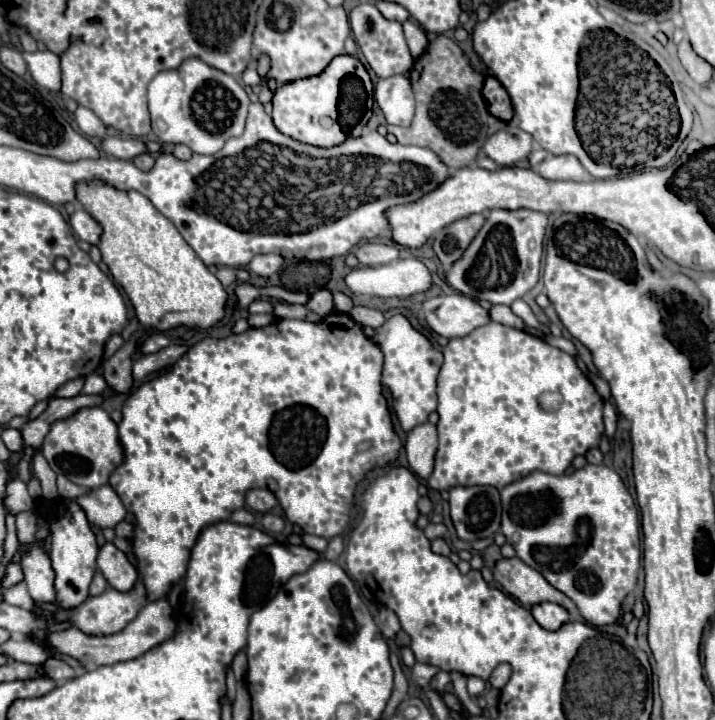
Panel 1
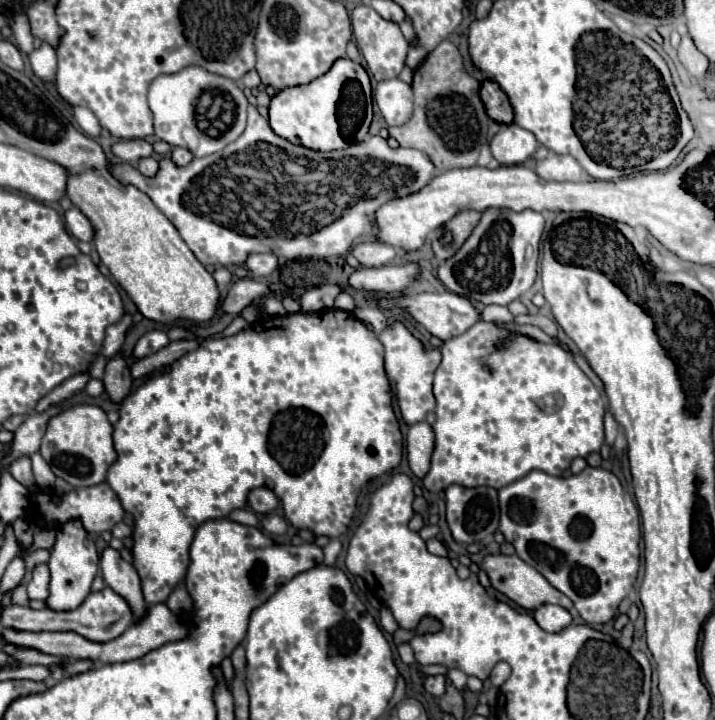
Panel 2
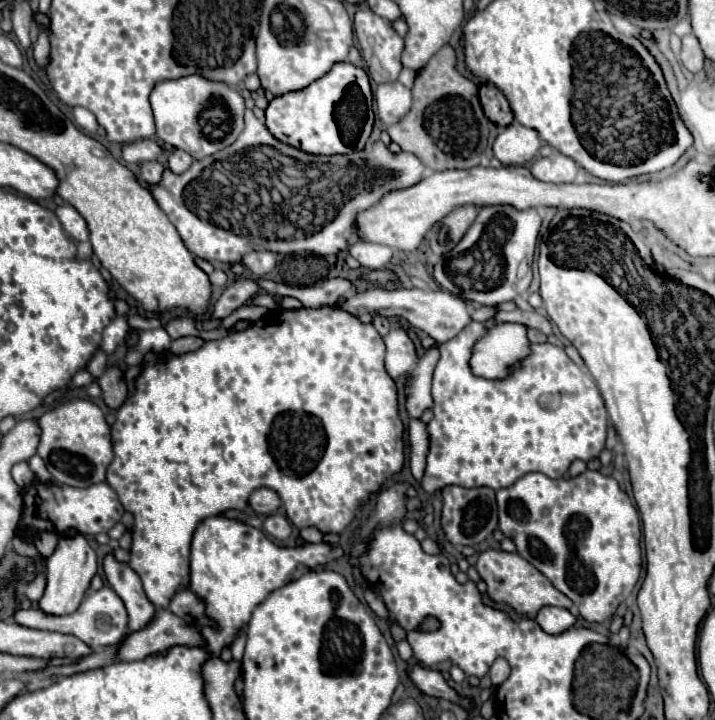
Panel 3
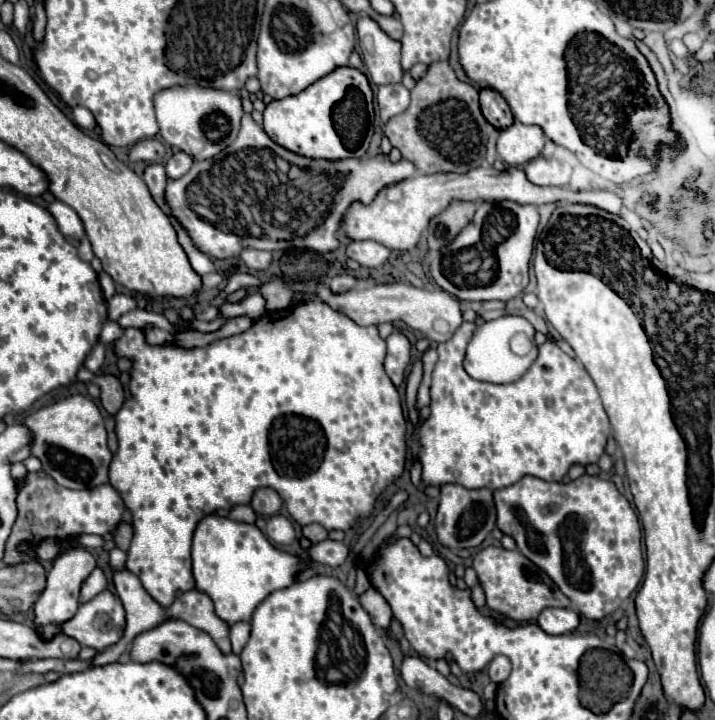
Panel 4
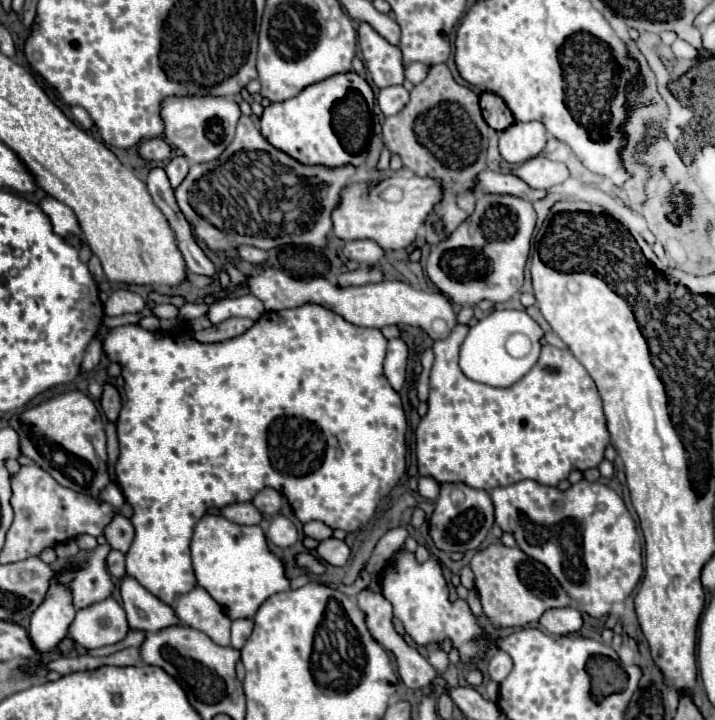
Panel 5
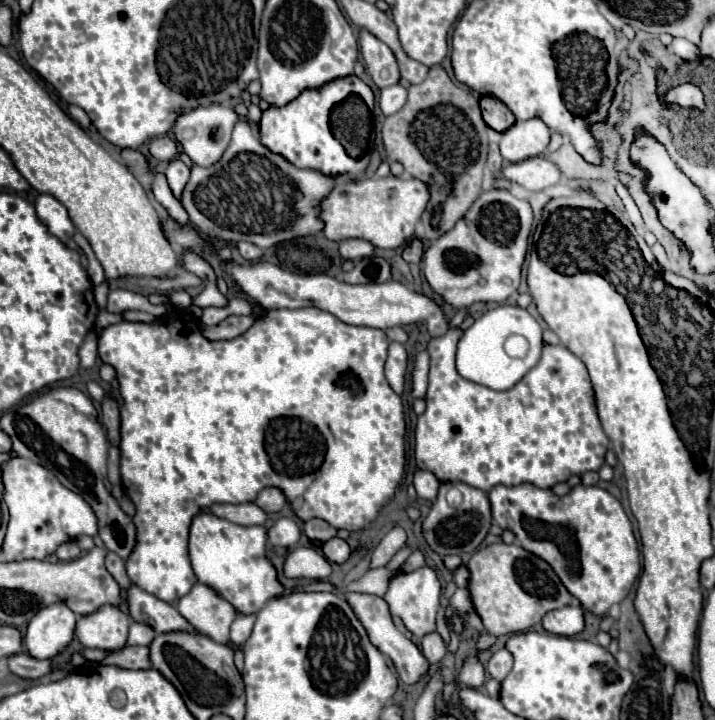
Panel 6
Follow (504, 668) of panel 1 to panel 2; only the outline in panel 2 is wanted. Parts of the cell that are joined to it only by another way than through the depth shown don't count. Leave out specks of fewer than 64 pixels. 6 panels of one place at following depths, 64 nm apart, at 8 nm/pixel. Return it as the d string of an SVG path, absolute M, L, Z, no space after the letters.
M498 662L490 672L490 680L494 686L502 686L508 680L508 676L510 676L510 666L506 662Z

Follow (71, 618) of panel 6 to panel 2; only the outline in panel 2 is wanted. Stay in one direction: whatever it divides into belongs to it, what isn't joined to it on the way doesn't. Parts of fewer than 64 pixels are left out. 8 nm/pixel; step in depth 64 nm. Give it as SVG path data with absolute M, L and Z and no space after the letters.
M72 520L58 528L56 544L50 552L48 560L50 568L50 594L46 598L46 606L56 612L76 610L84 598L90 594L90 584L98 572L98 552L88 532L84 532L78 520Z

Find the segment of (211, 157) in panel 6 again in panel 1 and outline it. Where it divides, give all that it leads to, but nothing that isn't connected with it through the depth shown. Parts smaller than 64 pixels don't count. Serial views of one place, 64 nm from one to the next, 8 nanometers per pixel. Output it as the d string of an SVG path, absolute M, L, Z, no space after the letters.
M188 58L172 72L160 72L148 84L152 130L164 144L186 144L196 154L216 154L226 140L244 132L250 98L236 78Z

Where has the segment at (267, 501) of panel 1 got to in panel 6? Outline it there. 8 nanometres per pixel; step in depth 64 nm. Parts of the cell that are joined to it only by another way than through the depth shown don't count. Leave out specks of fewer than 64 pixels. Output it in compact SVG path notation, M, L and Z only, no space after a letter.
M270 486L270 488L264 488L264 490L258 494L256 504L258 504L264 512L268 512L268 514L276 514L276 512L280 512L282 506L286 504L286 496L284 496L284 492L282 492L280 488Z

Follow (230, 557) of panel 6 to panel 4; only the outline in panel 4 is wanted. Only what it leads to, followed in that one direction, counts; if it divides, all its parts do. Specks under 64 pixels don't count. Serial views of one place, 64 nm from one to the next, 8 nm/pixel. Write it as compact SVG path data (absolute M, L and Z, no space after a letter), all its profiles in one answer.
M204 516L198 522L198 528L194 532L194 542L192 542L192 572L194 572L194 580L196 580L196 590L206 592L214 606L216 606L216 614L226 620L228 624L240 622L240 620L250 620L256 606L274 590L280 588L288 588L292 584L292 580L298 574L298 568L302 568L300 558L286 554L282 550L276 550L266 536L260 532L258 526L254 524L242 524L242 522L234 522L226 516Z

